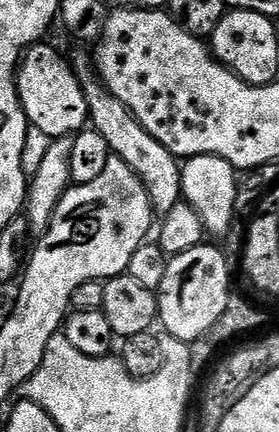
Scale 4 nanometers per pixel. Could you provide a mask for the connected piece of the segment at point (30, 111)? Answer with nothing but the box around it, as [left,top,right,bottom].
[16,43,89,138]

